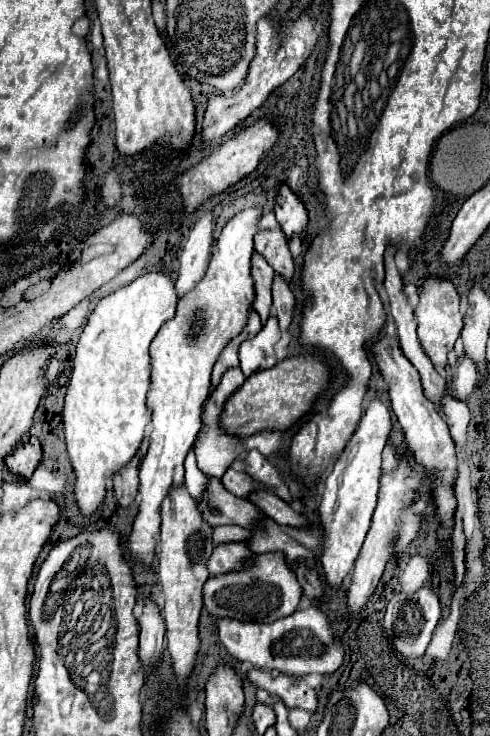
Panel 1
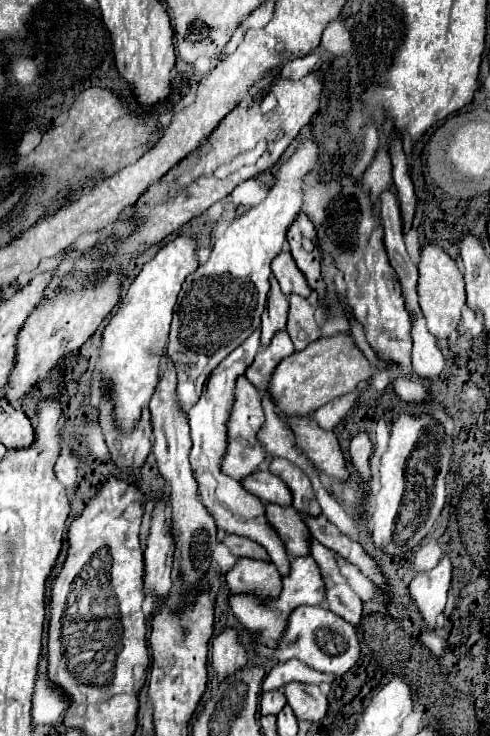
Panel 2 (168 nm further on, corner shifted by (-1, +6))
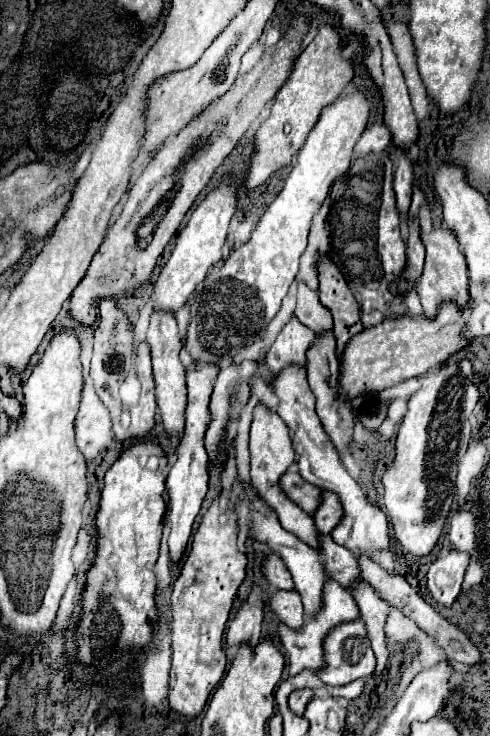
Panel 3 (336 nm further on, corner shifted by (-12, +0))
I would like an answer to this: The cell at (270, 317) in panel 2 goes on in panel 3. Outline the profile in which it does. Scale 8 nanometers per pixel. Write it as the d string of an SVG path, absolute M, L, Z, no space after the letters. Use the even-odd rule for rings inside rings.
M298 320L286 324L266 354L266 362L272 374L276 376L276 372L280 372L280 368L288 368L288 364L300 364L306 368L306 352L314 338L314 332Z

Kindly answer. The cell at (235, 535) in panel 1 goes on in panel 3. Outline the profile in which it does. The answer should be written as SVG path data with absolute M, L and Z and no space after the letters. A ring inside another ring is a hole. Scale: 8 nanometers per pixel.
M270 554L262 564L262 572L270 584L276 584L278 590L294 590L292 576L290 576L288 568L284 566L284 562L280 560L280 556Z

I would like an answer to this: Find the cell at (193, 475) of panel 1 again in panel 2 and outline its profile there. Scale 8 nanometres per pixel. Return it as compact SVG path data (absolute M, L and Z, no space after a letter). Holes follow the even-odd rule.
M255 330L239 348L235 348L211 372L199 402L187 412L189 426L191 426L191 440L193 440L191 468L193 468L193 476L195 476L197 484L199 484L199 494L201 494L203 506L209 510L209 514L215 520L215 524L219 528L223 528L225 532L229 532L229 534L247 536L247 538L259 542L261 546L265 546L265 550L267 550L271 562L277 566L277 570L281 574L287 574L289 572L289 556L287 556L281 540L277 538L277 534L273 532L269 522L265 520L265 506L263 506L263 502L257 496L245 492L237 480L225 476L219 470L219 462L221 462L221 458L225 454L225 448L227 448L227 418L229 418L229 410L231 410L231 404L233 404L235 378L245 374L247 366L253 362L253 358L255 358L259 348L261 348L259 330Z

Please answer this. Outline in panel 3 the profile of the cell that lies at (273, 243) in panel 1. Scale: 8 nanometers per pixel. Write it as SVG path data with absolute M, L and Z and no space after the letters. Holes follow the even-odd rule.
M298 284L298 302L296 302L296 318L314 330L314 334L322 334L332 330L332 314L318 300L318 294L312 292L306 284Z

